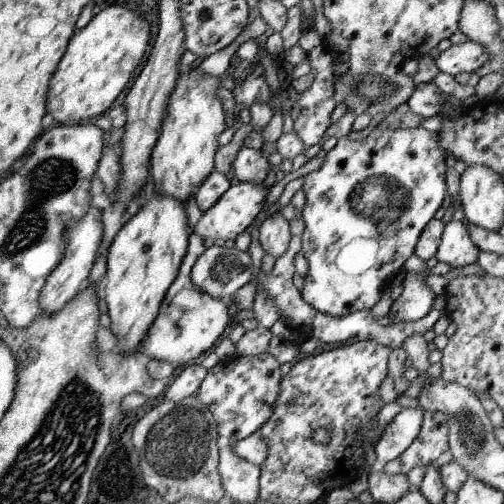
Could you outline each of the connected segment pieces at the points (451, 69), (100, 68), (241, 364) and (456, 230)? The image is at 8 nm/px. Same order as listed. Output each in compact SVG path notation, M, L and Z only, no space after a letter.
M468 40L462 44L450 46L441 52L440 57L435 61L440 71L454 77L461 72L475 72L489 61L489 54L481 44Z
M108 6L96 14L83 29L76 30L69 40L66 52L63 54L57 69L50 79L47 92L47 112L60 125L73 125L93 122L108 113L110 106L124 92L128 82L132 80L134 72L144 60L148 52L150 40L150 24L144 16L124 8L124 6Z
M272 353L256 356L230 355L210 368L197 390L199 401L208 406L217 424L218 436L227 436L237 443L258 433L259 428L271 415L279 393L280 363Z
M464 220L450 221L444 227L435 256L438 262L446 262L455 270L477 262L480 251L472 242Z

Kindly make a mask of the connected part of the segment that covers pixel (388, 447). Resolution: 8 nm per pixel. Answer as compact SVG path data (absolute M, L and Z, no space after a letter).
M404 407L385 426L374 448L379 466L398 458L418 438L423 413L421 408Z

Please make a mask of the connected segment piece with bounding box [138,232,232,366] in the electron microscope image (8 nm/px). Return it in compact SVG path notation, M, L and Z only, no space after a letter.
M194 232L189 234L188 248L178 276L166 291L158 316L138 348L138 353L148 355L150 361L161 360L174 366L190 364L200 354L208 352L214 344L218 345L231 329L232 318L228 313L230 306L227 306L222 299L208 295L191 279L192 267L207 247L199 234Z

